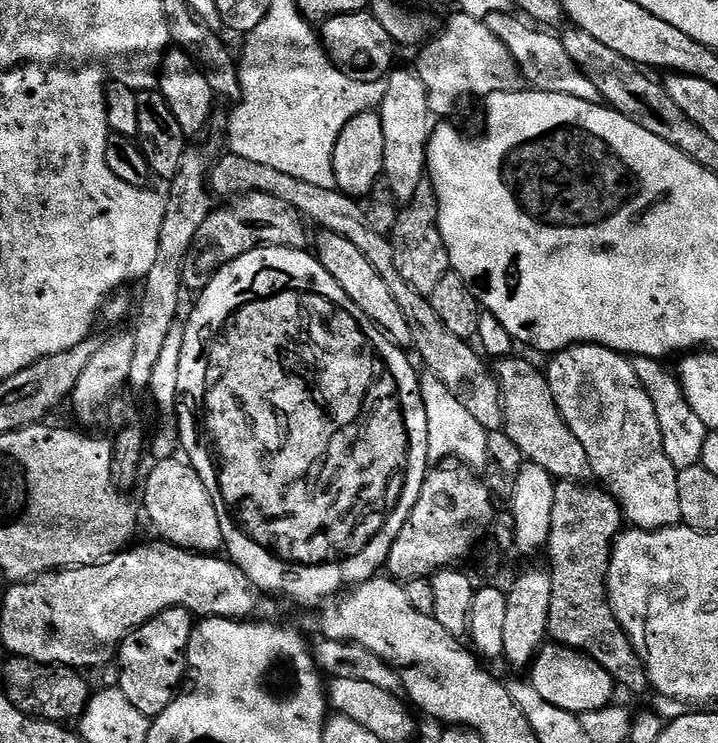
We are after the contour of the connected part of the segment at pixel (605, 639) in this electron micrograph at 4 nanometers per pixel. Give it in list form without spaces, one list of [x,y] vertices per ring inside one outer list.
[[[565,480],[557,483],[554,494],[554,518],[552,534],[548,539],[546,555],[552,559],[552,589],[550,590],[550,622],[548,635],[557,644],[584,652],[611,674],[621,689],[628,692],[649,691],[648,671],[640,655],[634,650],[630,638],[608,600],[608,564],[612,561],[612,546],[625,527],[624,511],[620,503],[603,487],[591,488],[591,483]]]

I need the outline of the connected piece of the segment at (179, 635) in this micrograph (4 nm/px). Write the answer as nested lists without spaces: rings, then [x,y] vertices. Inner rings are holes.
[[[170,608],[148,620],[124,639],[118,649],[120,680],[118,687],[130,703],[149,718],[160,716],[172,705],[181,687],[180,679],[186,676],[188,643],[192,637],[194,617],[185,608]]]

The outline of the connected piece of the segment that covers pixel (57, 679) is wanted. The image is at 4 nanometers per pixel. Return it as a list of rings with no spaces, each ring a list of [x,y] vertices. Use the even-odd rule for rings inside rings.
[[[9,655],[4,664],[4,680],[2,687],[27,716],[34,716],[38,720],[53,722],[76,722],[84,715],[90,699],[88,684],[83,680],[81,673],[75,668],[62,668],[55,664],[34,662],[30,658]],[[72,720],[72,721],[68,721]]]

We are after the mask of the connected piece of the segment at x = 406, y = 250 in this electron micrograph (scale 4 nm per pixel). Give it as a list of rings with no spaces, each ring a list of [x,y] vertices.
[[[424,183],[418,186],[418,194],[410,203],[400,208],[400,216],[396,219],[396,225],[390,237],[392,249],[394,250],[394,264],[398,266],[398,274],[418,290],[418,294],[431,297],[432,291],[446,278],[450,271],[448,263],[448,247],[440,233],[440,227],[436,219],[438,210],[436,209],[436,191],[431,183]]]

